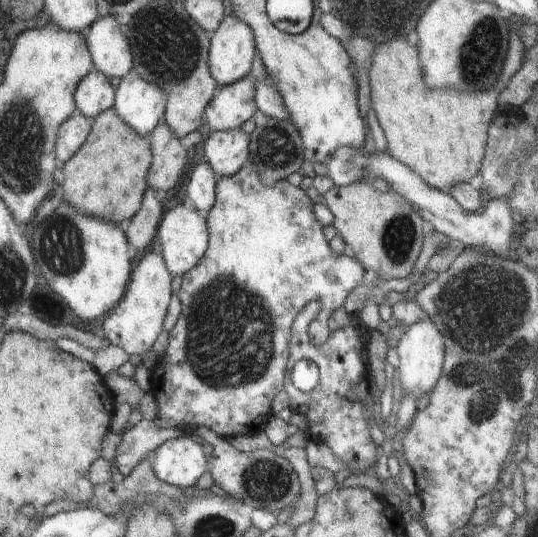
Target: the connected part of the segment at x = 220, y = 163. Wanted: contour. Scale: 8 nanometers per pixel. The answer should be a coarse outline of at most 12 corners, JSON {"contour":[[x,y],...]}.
{"contour":[[241,128],[209,132],[205,162],[231,177],[248,162]]}

